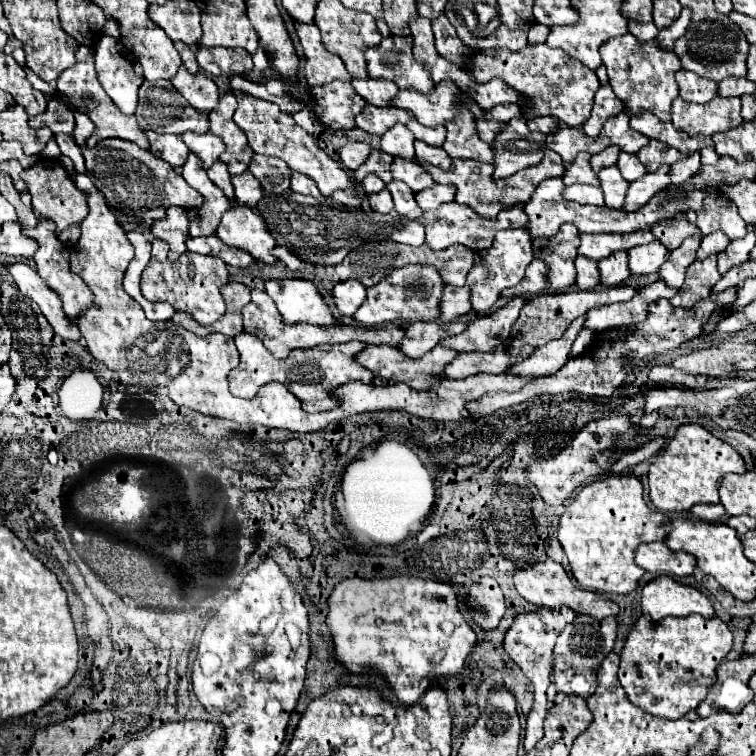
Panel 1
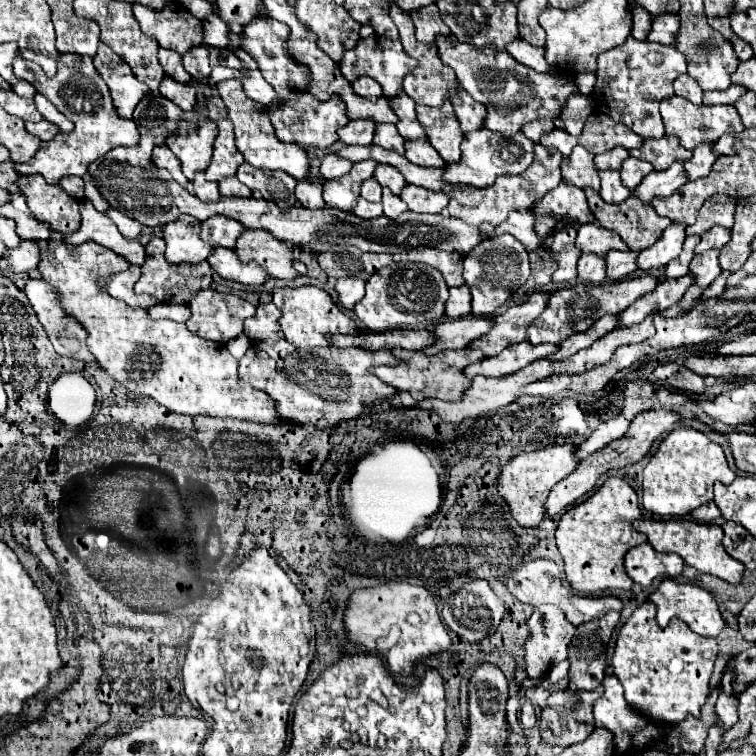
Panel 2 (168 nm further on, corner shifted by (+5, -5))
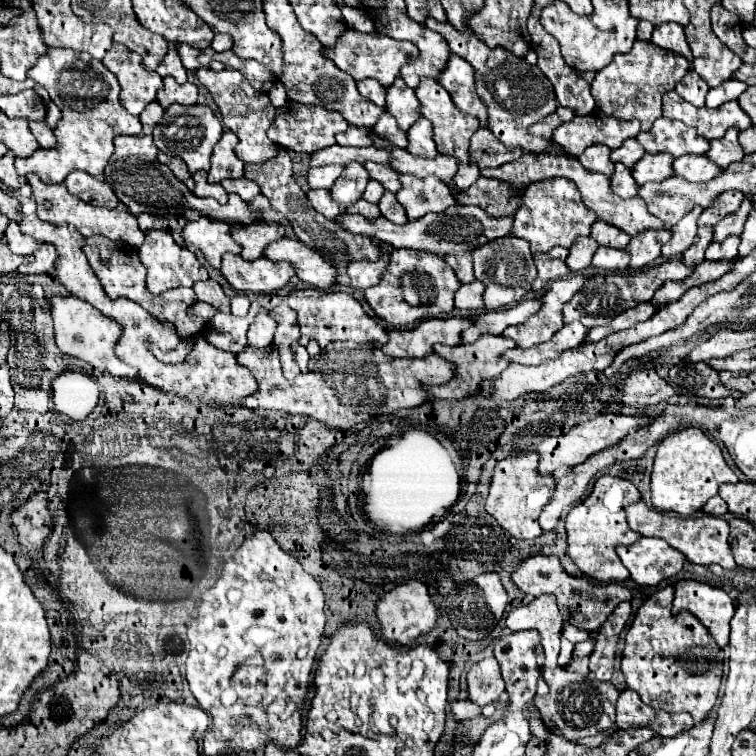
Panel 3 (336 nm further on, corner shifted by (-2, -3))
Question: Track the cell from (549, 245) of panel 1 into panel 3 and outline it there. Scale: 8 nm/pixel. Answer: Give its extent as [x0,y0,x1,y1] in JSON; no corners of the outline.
[566,236,598,272]

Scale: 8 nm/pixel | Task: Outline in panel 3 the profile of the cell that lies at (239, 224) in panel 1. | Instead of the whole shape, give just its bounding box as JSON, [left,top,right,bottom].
[264,238,336,290]

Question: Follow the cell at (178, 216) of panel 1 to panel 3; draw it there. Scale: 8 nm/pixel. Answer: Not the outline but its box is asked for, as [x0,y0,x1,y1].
[182,216,240,268]

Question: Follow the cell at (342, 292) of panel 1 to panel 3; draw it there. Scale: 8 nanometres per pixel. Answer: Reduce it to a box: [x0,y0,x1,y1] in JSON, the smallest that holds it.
[348,254,390,290]

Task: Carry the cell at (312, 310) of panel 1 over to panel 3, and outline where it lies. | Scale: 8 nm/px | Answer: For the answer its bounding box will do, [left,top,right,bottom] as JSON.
[288,288,386,349]

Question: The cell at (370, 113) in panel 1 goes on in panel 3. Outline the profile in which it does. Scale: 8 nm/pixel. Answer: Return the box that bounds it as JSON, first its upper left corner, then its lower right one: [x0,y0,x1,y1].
[336,126,372,146]

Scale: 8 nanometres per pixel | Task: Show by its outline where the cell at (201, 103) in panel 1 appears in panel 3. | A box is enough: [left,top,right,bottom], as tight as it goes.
[158,76,198,108]

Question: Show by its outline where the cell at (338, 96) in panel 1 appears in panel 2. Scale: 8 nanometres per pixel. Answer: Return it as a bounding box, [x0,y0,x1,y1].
[269,94,349,148]

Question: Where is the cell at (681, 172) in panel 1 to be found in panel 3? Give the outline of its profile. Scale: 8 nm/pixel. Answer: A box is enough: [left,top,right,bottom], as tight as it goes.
[706,128,744,168]

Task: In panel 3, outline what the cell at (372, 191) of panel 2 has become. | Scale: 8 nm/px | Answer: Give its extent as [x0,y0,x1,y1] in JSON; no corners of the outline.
[364,180,384,204]

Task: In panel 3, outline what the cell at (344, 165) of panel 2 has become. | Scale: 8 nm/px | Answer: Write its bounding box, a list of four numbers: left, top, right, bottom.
[308,166,342,188]

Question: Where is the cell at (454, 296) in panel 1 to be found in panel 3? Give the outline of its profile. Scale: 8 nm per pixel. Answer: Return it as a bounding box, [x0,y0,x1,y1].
[456,280,484,312]

